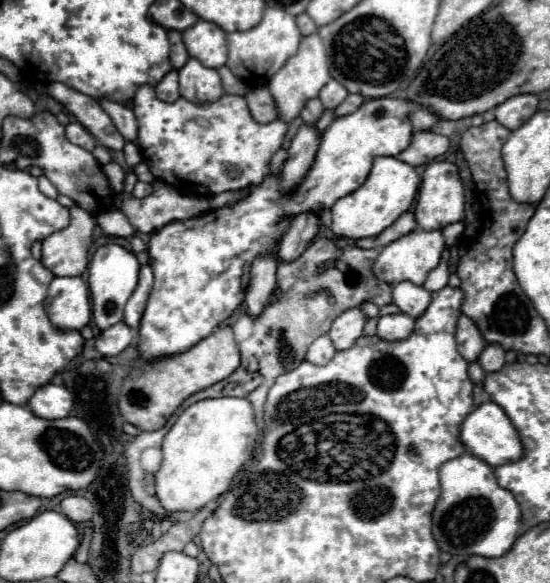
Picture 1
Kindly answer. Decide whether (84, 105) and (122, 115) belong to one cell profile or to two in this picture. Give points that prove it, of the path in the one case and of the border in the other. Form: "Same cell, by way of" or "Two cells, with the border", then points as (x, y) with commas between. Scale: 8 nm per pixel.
Two cells, with the border (99, 101), (101, 108), (111, 117), (115, 128), (117, 128), (126, 141)

